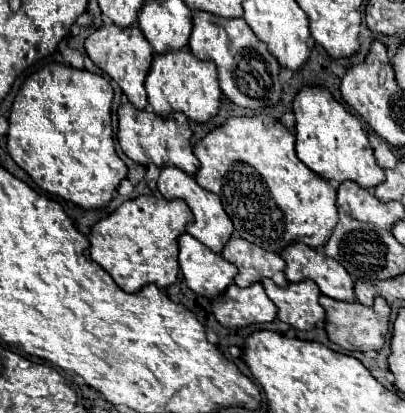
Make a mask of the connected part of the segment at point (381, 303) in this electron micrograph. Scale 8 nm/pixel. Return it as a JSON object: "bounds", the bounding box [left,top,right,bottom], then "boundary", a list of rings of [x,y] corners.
{"bounds":[319,296,389,352],"boundary":[[[319,296],[319,304],[325,308],[325,330],[331,342],[339,344],[345,350],[357,350],[357,352],[369,352],[379,350],[385,344],[387,324],[389,324],[389,304],[385,298],[375,296],[373,306],[363,306],[361,302],[341,302],[327,296]]]}

